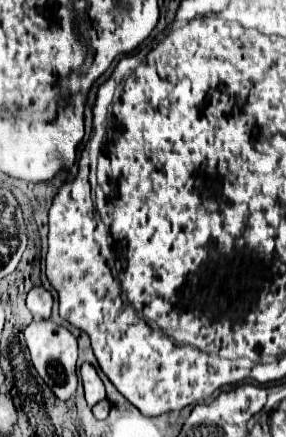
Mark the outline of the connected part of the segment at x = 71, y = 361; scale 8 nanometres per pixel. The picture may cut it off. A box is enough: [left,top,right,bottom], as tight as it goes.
[24,319,78,401]

